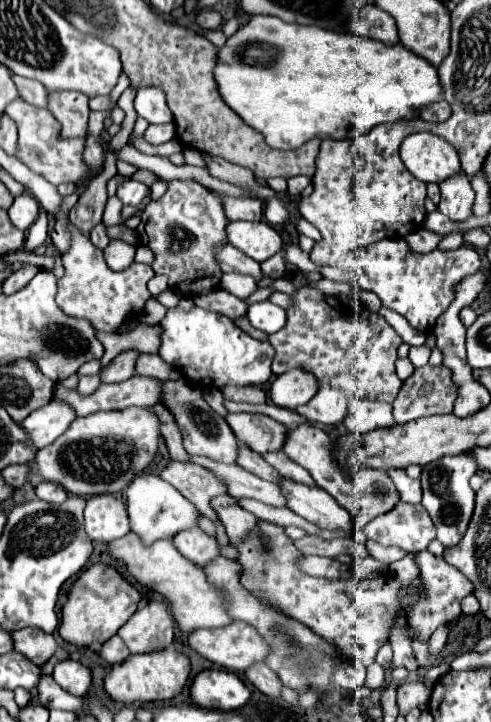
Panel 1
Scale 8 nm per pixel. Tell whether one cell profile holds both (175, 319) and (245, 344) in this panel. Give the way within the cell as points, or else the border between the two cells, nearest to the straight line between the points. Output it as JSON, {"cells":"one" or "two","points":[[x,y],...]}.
{"cells":"one","points":[[199,351],[239,350]]}

